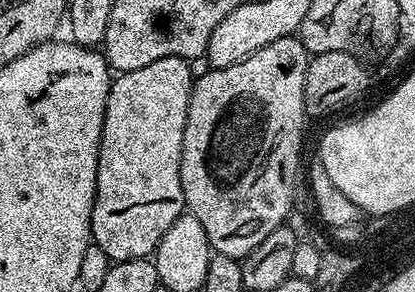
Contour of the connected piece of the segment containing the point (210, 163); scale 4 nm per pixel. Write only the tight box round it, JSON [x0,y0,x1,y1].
[181,35,309,260]

